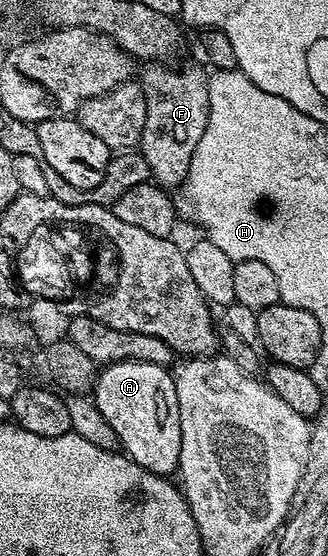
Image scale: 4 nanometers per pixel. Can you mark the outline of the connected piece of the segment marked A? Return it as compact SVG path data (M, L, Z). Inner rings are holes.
M136 361L113 363L102 366L98 370L93 390L93 400L97 411L101 411L101 415L105 415L113 431L117 431L122 452L150 473L160 475L174 474L179 468L181 459L181 415L177 407L177 387L174 376L167 372L164 366L153 363L137 363Z

